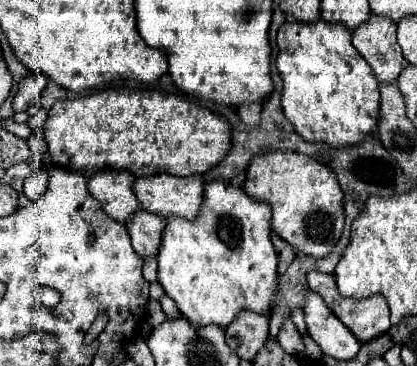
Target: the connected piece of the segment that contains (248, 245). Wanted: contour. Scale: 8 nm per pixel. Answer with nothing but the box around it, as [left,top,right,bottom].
[158,180,278,328]

